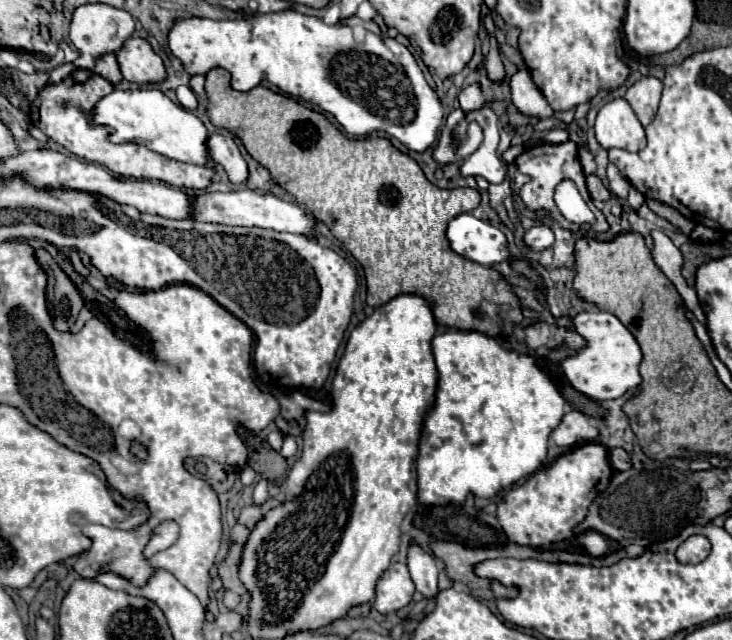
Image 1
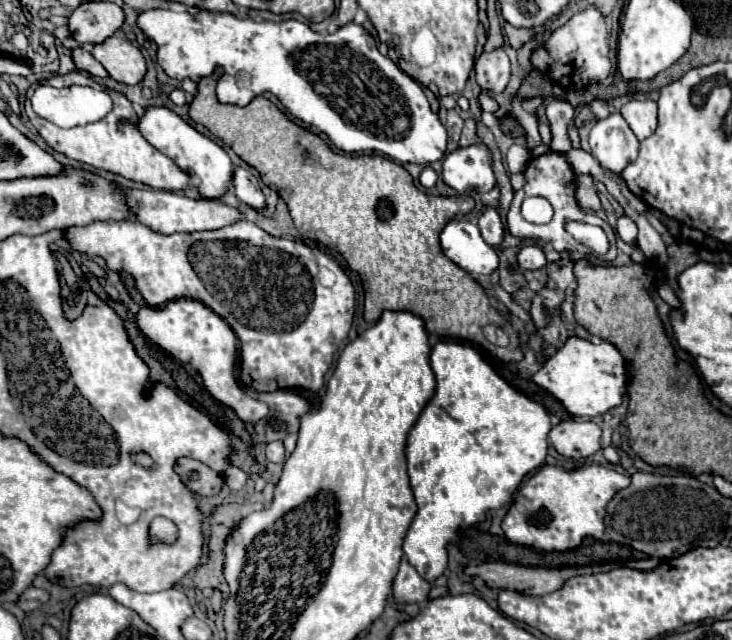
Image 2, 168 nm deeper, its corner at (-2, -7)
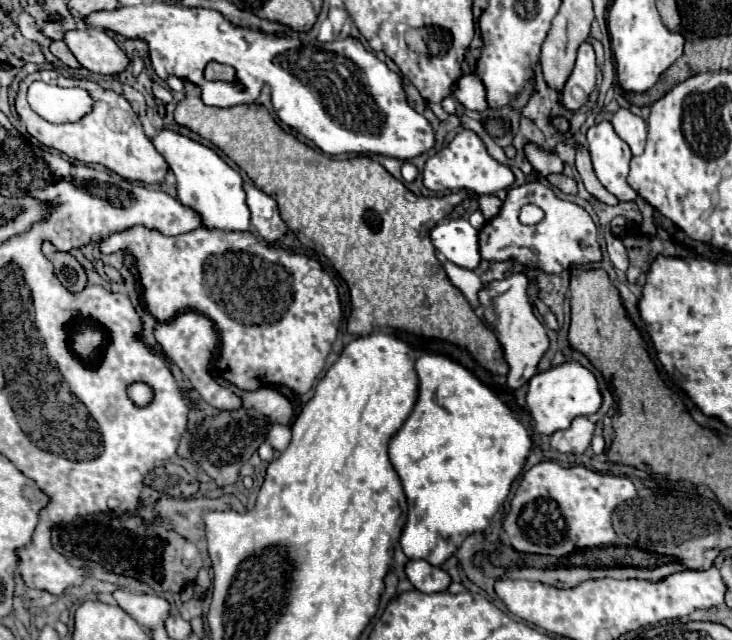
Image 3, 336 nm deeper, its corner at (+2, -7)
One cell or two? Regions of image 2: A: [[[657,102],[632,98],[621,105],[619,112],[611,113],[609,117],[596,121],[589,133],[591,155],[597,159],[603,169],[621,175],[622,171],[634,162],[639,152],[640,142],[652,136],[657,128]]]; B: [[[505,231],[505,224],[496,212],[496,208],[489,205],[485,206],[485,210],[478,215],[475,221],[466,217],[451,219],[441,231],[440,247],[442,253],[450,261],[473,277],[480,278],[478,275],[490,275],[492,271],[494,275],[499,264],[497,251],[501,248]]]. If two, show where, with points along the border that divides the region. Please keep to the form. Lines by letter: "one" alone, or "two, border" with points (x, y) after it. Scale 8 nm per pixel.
A: two, border (619, 111), (623, 120), (640, 141)
B: two, border (475, 220), (481, 236), (497, 249)

